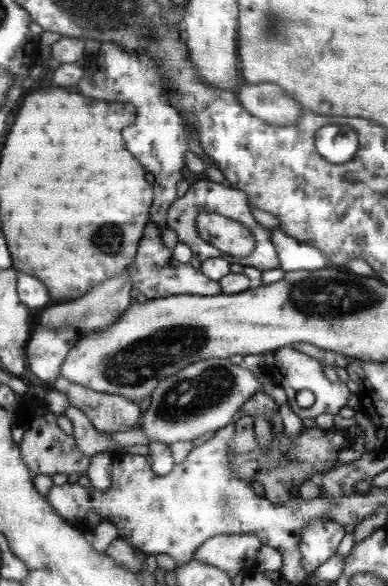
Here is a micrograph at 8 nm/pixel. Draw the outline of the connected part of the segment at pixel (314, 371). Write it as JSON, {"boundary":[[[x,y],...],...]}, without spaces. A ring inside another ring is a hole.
{"boundary":[[[285,346],[277,350],[271,349],[261,354],[263,358],[262,370],[269,373],[272,377],[272,381],[277,386],[283,388],[286,395],[286,403],[291,408],[291,411],[297,415],[301,420],[305,418],[314,419],[322,413],[329,413],[335,415],[342,407],[346,406],[347,397],[349,397],[349,390],[345,383],[337,380],[336,382],[329,382],[323,374],[323,363],[320,360],[307,356],[292,346]],[[301,389],[307,389],[314,395],[314,402],[311,407],[307,409],[301,409],[295,404],[295,394]]]}

